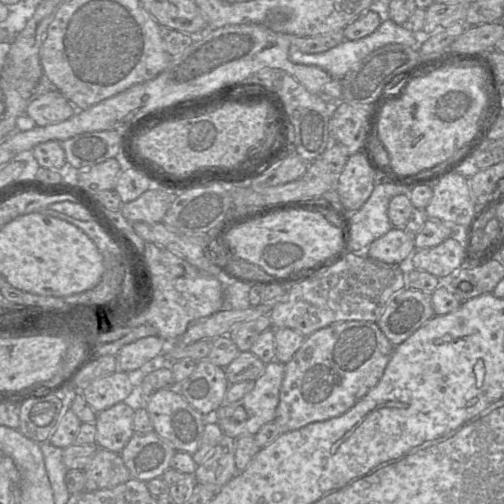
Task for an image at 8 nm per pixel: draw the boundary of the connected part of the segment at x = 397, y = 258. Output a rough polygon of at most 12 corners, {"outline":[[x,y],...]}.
{"outline":[[392,227],[368,246],[375,262],[406,265],[416,250],[405,228]]}

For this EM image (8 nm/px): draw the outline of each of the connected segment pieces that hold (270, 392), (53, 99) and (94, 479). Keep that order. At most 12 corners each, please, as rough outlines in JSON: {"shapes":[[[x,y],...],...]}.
{"shapes":[[[266,364],[240,400],[213,414],[233,438],[273,422],[285,364]],[[41,90],[26,114],[37,126],[62,122],[76,113],[58,90]],[[98,448],[84,472],[84,491],[131,478],[121,455]]]}

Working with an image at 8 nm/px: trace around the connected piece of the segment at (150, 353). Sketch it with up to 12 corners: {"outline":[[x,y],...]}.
{"outline":[[147,336],[123,346],[116,371],[133,372],[165,352],[167,341]]}

